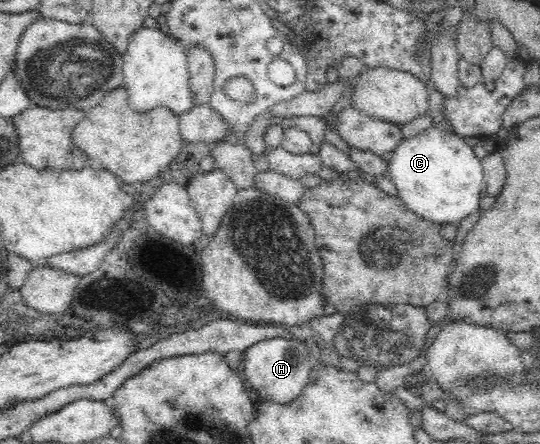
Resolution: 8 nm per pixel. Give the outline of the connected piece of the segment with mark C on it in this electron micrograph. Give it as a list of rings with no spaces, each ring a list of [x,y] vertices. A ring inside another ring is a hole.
[[[434,125],[425,129],[411,138],[401,139],[391,153],[391,160],[388,162],[389,177],[398,189],[397,196],[420,217],[438,223],[454,223],[466,219],[470,213],[479,209],[480,193],[485,187],[483,178],[483,167],[481,161],[476,158],[470,145],[467,145],[462,136],[458,135],[451,127]]]

